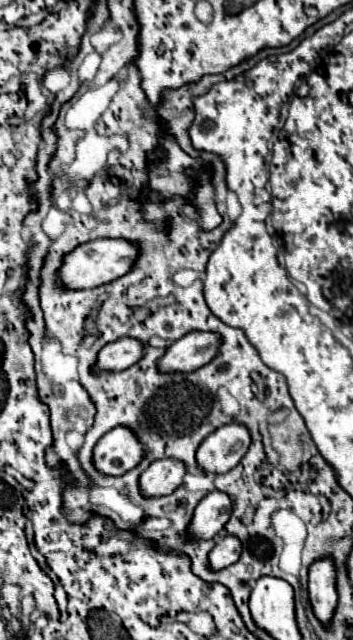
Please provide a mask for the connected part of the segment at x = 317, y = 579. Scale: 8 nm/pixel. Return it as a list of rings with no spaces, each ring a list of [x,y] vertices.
[[[323,557],[309,567],[309,599],[321,623],[329,623],[337,605],[337,577],[331,557]]]

